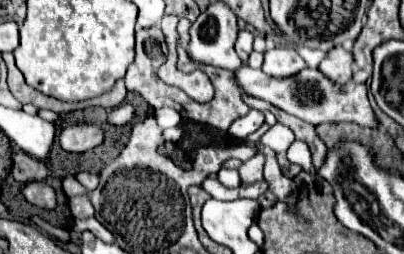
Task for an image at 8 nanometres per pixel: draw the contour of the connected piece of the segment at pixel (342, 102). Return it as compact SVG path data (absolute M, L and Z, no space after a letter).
M242 67L236 71L236 77L238 77L238 85L244 93L264 99L264 101L272 103L274 107L278 107L314 127L322 125L322 123L356 123L360 127L370 127L370 129L378 127L378 119L368 103L368 97L366 97L368 89L364 83L358 83L352 89L348 89L344 85L336 85L320 69L314 69L314 67L306 67L300 73L296 73L294 77L282 77L282 79L270 77L262 69Z

